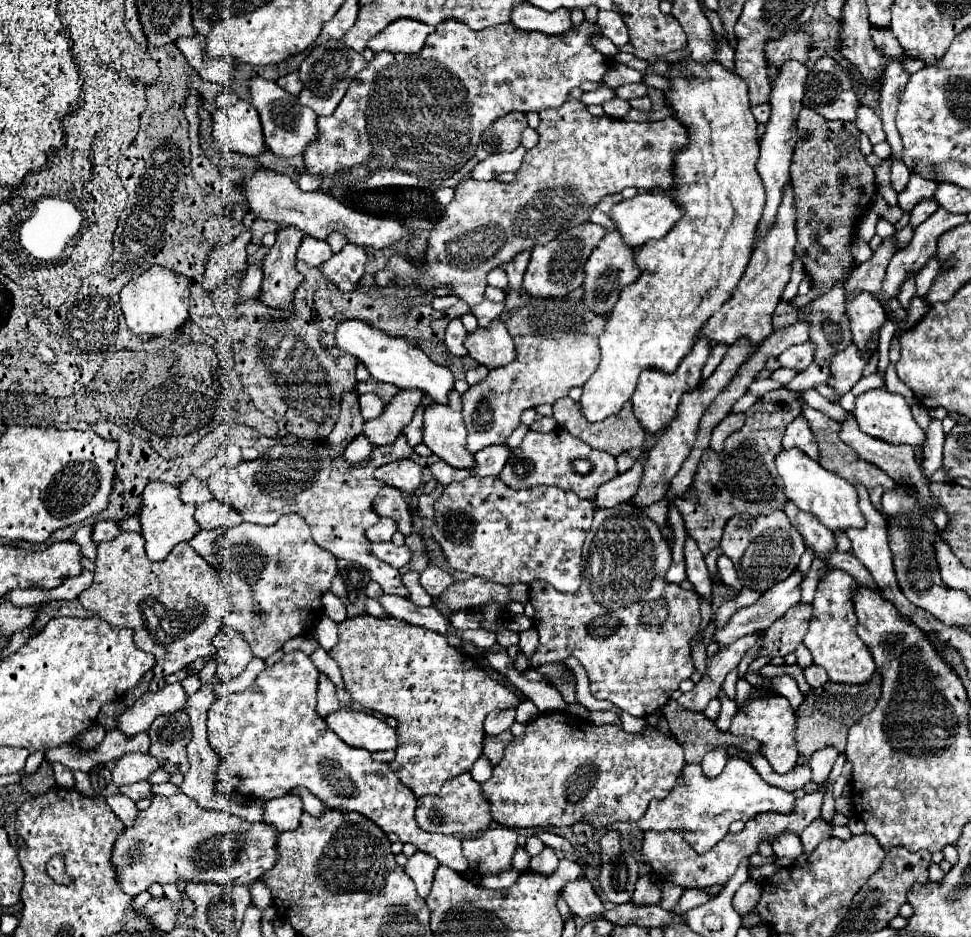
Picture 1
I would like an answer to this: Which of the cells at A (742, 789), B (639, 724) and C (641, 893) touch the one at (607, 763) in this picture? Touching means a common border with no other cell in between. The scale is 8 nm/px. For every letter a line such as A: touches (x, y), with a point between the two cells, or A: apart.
A: touches (663, 797)
B: touches (633, 733)
C: apart

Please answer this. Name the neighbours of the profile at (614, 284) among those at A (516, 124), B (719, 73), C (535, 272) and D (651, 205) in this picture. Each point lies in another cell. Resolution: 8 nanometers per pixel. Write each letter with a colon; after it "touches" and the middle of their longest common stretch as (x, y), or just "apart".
A: apart
B: touches (618, 297)
C: touches (588, 257)
D: touches (623, 241)

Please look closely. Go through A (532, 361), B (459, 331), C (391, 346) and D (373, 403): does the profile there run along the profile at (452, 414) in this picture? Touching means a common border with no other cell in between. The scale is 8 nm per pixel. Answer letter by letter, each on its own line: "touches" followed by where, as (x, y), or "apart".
A: touches (465, 426)
B: apart
C: touches (442, 404)
D: apart

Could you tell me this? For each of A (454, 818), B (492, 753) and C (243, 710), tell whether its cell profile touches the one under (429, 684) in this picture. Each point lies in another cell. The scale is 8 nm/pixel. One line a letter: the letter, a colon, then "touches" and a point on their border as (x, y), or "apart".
A: touches (442, 785)
B: touches (483, 744)
C: touches (402, 781)

